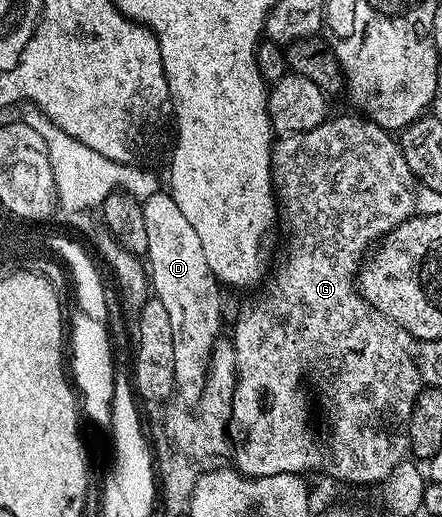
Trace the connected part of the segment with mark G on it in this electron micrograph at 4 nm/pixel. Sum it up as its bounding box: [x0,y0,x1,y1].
[228,114,424,485]

